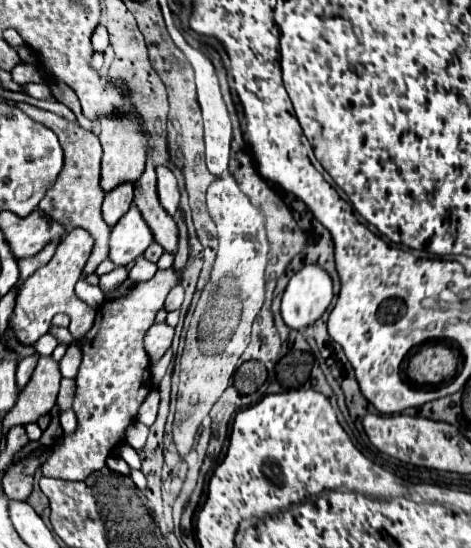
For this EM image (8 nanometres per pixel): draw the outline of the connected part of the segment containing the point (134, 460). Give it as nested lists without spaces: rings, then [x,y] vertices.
[[[128,444],[115,449],[115,455],[117,455],[117,457],[121,457],[121,459],[131,467],[131,469],[139,469],[139,467],[141,467],[141,461],[139,461],[137,451]]]

